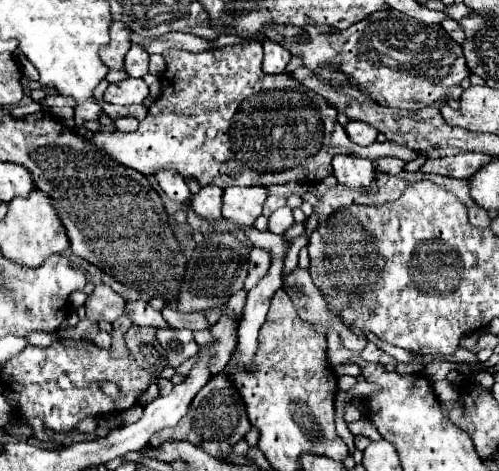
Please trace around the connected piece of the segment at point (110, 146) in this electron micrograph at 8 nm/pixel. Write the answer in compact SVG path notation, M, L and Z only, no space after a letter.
M238 43L226 45L216 51L190 53L180 49L168 49L164 53L166 73L162 75L162 95L152 103L148 115L140 121L140 127L134 133L94 133L90 145L106 151L110 159L130 167L142 175L154 175L160 169L174 169L182 177L196 177L200 185L212 183L222 189L230 185L276 185L276 183L316 183L330 175L330 159L336 153L354 153L376 161L378 157L400 157L404 161L412 161L420 157L420 153L400 147L392 141L372 143L368 147L358 147L352 143L338 123L338 111L320 95L290 79L286 73L266 75L262 71L262 43Z

